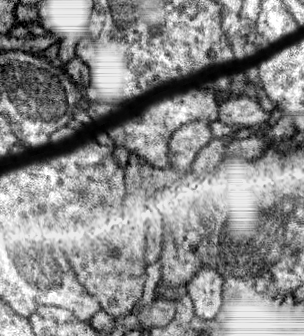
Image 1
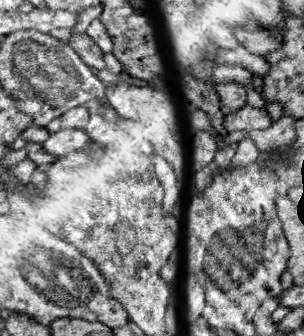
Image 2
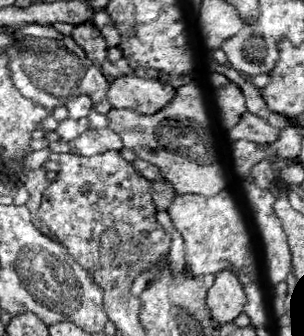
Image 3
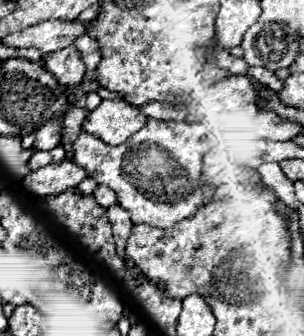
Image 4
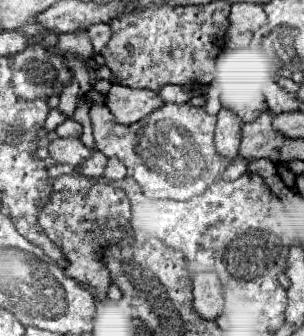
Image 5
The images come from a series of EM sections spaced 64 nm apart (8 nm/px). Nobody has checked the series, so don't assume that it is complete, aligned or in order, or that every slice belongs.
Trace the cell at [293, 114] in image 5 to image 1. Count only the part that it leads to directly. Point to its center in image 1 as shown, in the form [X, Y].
[243, 113]

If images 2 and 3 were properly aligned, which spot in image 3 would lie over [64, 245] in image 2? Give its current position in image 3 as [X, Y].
[58, 251]

